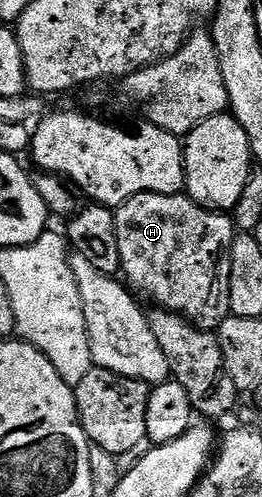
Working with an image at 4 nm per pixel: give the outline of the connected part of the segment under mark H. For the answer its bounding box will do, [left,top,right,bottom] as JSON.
[114,193,237,331]

